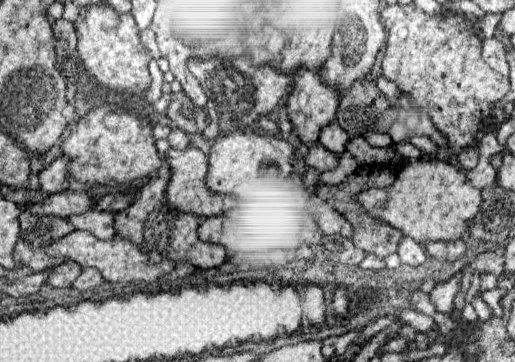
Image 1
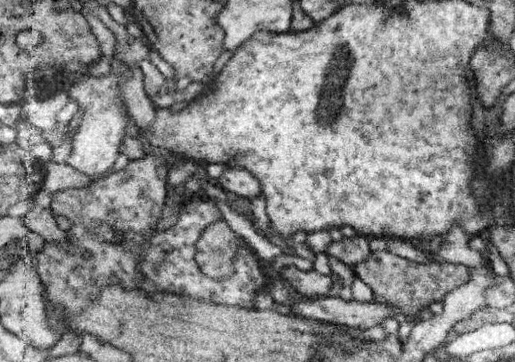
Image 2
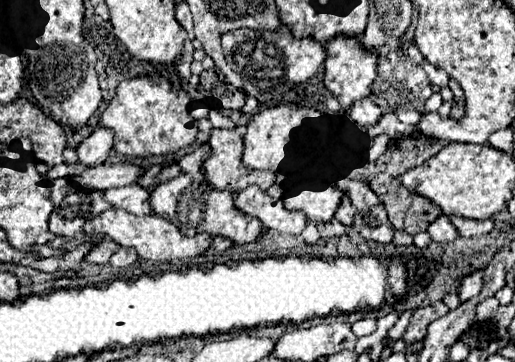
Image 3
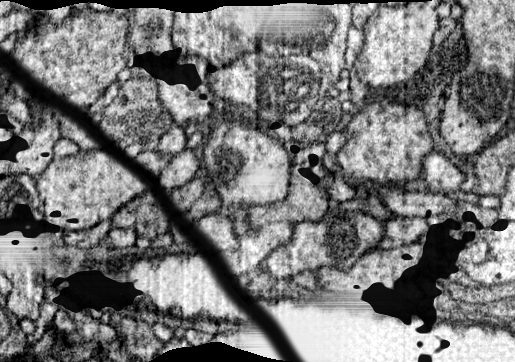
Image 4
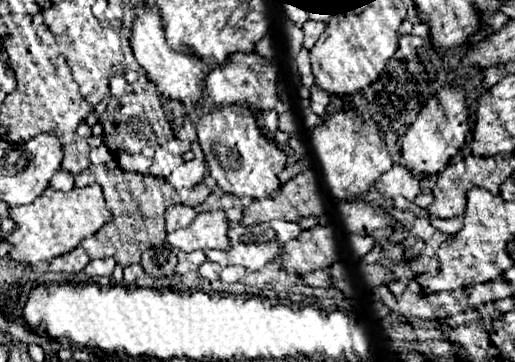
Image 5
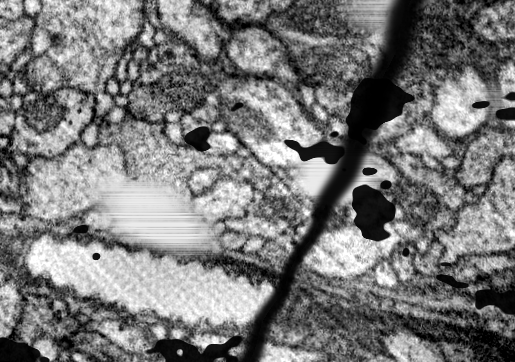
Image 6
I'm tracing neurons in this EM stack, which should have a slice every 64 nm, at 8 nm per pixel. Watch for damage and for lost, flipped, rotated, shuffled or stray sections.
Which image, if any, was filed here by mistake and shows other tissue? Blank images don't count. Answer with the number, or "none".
2

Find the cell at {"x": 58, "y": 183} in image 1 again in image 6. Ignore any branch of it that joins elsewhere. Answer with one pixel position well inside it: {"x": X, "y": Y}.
{"x": 425, "y": 141}

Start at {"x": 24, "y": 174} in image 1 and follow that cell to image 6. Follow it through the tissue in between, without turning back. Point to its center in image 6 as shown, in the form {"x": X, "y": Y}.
{"x": 476, "y": 169}

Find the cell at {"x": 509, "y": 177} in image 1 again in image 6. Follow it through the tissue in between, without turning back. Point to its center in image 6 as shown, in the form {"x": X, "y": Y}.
{"x": 48, "y": 123}

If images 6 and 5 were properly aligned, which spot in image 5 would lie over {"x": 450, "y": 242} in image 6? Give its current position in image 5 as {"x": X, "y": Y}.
{"x": 428, "y": 279}

